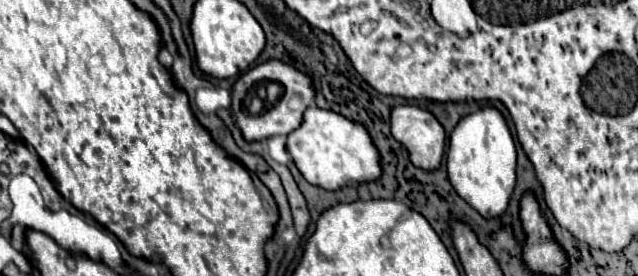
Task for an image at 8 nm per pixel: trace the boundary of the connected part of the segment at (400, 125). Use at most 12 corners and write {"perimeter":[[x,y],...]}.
{"perimeter":[[416,105],[390,115],[392,137],[412,165],[436,171],[444,129]]}

